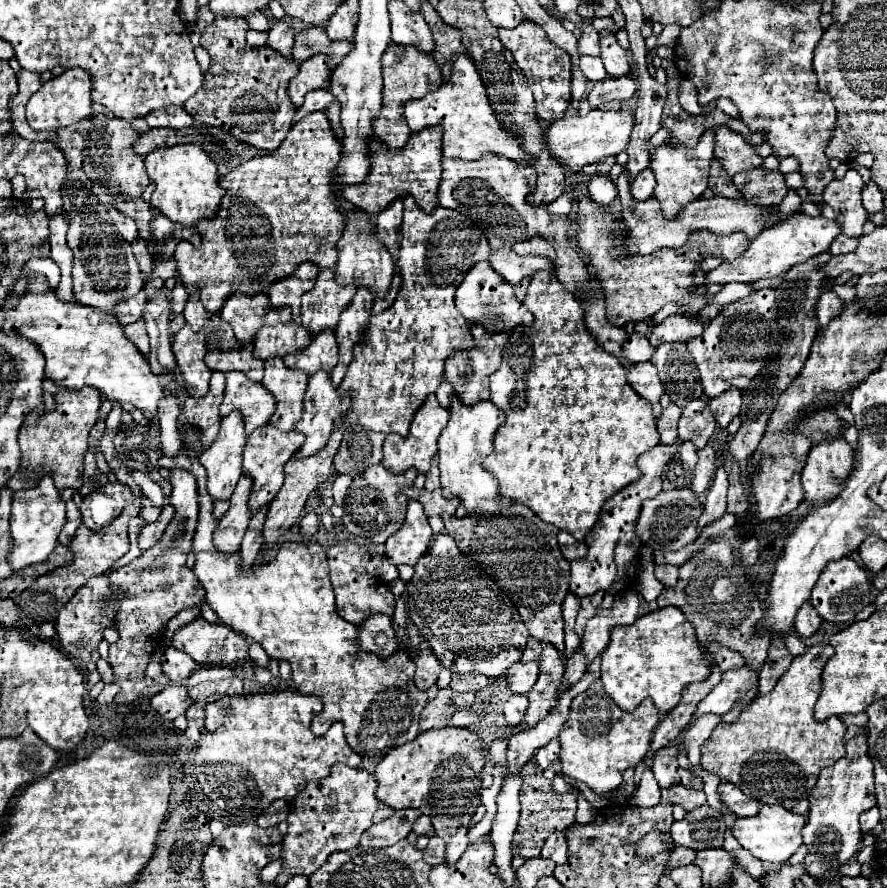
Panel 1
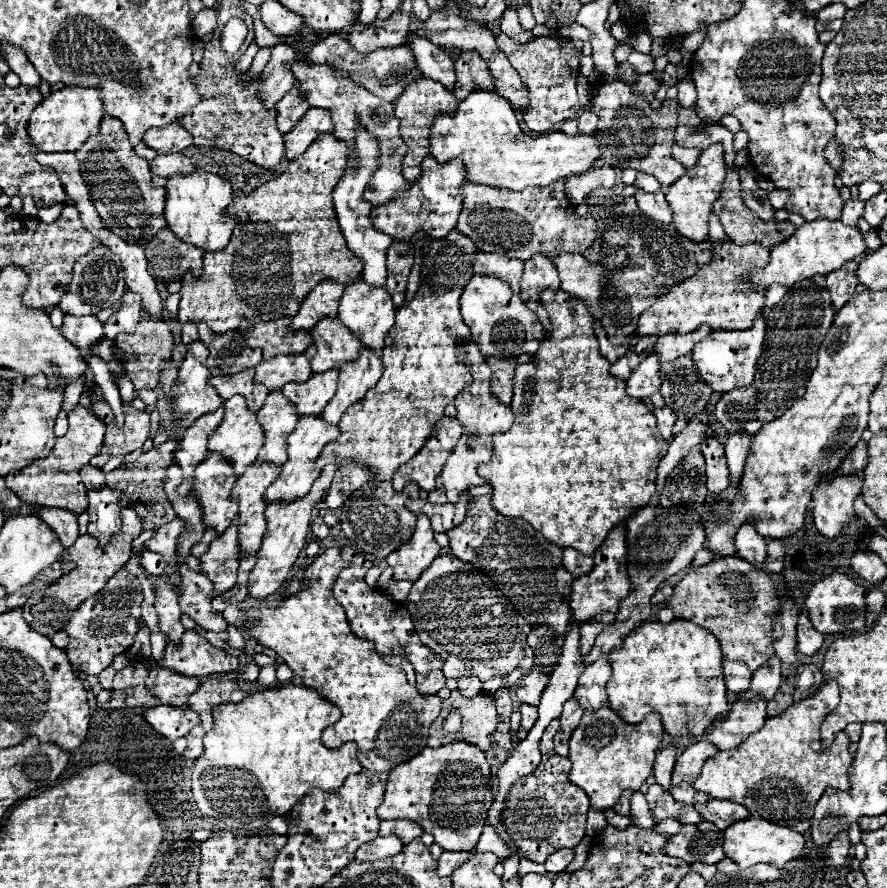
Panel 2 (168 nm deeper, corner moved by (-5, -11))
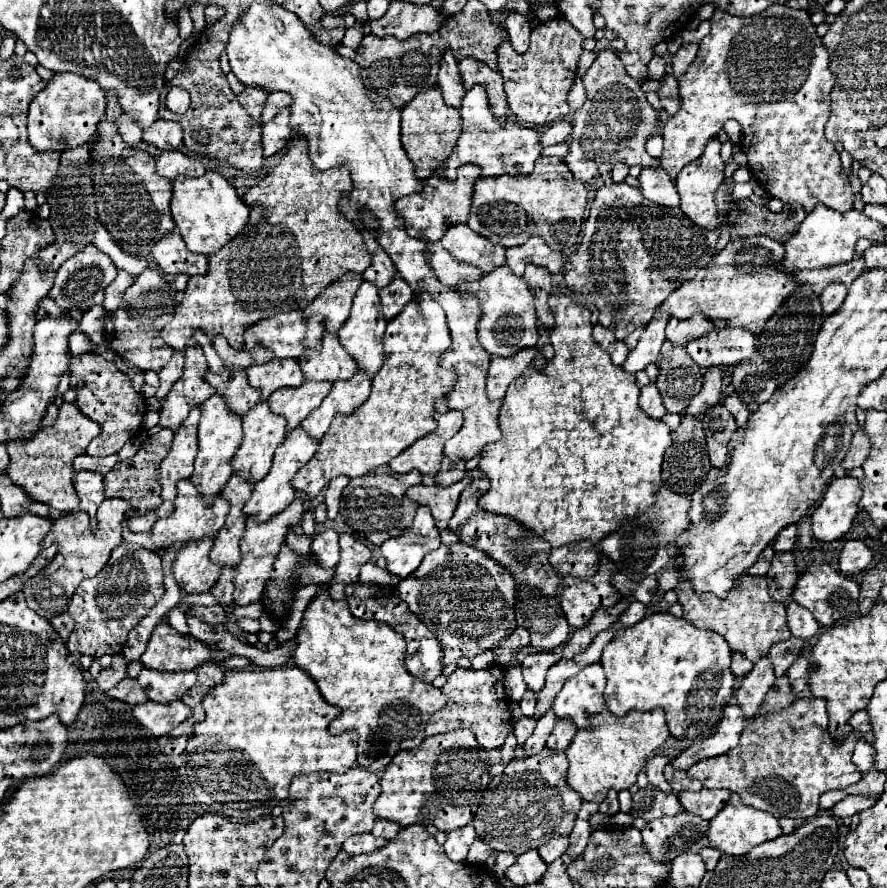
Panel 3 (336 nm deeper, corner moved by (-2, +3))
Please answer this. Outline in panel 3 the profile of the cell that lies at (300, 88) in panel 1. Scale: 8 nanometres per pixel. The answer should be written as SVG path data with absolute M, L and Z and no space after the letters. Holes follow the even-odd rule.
M274 92L274 94L268 94L266 98L266 104L264 104L264 110L262 110L262 122L270 122L280 108L286 108L290 106L292 98L284 92Z

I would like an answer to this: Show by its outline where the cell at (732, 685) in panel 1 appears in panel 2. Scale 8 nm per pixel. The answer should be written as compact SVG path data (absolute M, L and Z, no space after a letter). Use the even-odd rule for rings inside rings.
M773 656L771 660L767 660L767 664L763 668L759 668L757 672L753 672L753 680L751 680L751 688L747 692L741 692L737 698L751 702L751 698L763 698L763 700L771 700L775 696L775 692L779 690L781 684L781 672L779 672L779 658Z

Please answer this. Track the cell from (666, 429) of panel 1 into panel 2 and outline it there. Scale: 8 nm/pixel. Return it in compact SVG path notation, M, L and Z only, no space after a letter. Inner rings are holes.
M657 408L657 410L655 410L655 416L657 416L657 430L661 432L661 436L663 436L665 440L671 440L671 438L673 438L671 428L673 428L677 416L675 416L669 408L661 408L661 410Z

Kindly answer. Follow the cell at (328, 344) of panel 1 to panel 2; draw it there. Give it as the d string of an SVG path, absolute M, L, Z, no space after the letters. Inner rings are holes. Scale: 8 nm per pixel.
M339 372L313 374L303 384L285 384L283 394L297 406L299 416L321 414L337 390Z

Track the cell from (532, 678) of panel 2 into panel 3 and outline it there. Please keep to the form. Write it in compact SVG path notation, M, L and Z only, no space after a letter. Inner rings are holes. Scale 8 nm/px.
M548 652L548 654L528 654L522 660L522 672L524 672L524 682L528 684L530 690L540 692L540 688L544 686L544 674L548 672L550 666L554 666L554 662L560 662L560 654L556 652Z

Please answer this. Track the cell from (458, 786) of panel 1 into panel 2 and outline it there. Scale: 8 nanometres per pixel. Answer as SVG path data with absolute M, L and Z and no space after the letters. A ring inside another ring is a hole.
M451 742L439 748L425 748L419 756L407 760L407 764L399 764L393 768L385 786L383 804L377 808L377 816L381 820L413 820L417 824L427 826L435 838L435 842L443 850L451 852L473 852L475 844L483 832L487 822L487 812L493 804L493 788L491 788L491 764L487 756L467 742Z

